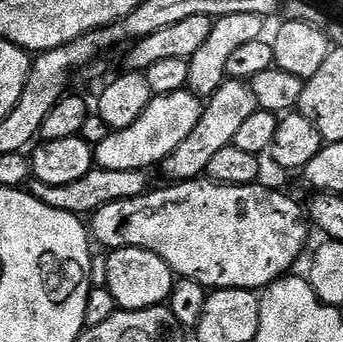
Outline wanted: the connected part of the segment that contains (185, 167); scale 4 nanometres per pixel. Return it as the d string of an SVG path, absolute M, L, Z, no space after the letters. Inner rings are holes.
M227 79L214 91L213 96L205 101L200 122L196 122L196 130L192 130L192 134L188 134L188 138L184 138L180 146L176 146L171 156L162 161L160 171L167 176L167 181L199 179L205 173L208 162L212 162L212 157L220 150L224 150L224 146L234 143L240 125L248 118L252 118L252 114L256 111L259 111L259 106L249 83Z

